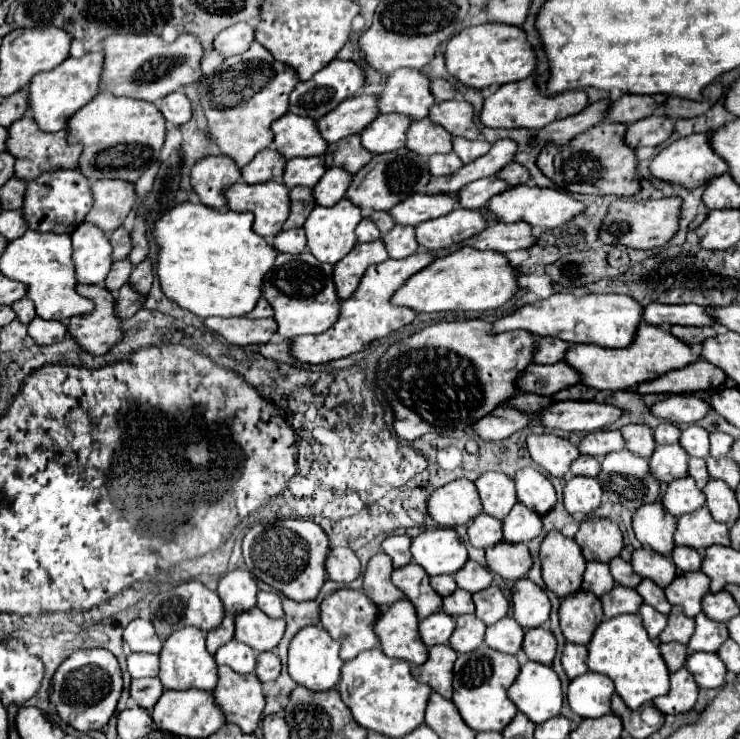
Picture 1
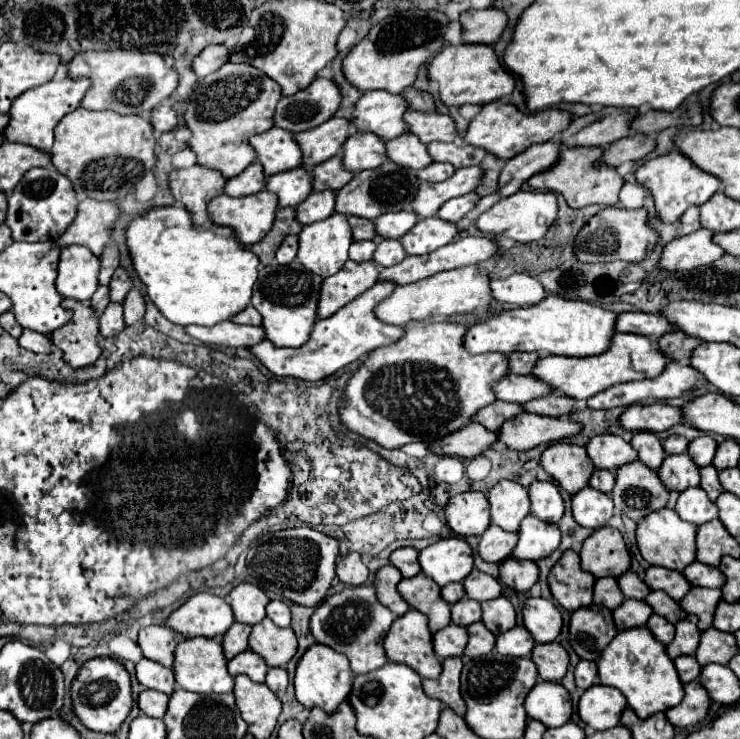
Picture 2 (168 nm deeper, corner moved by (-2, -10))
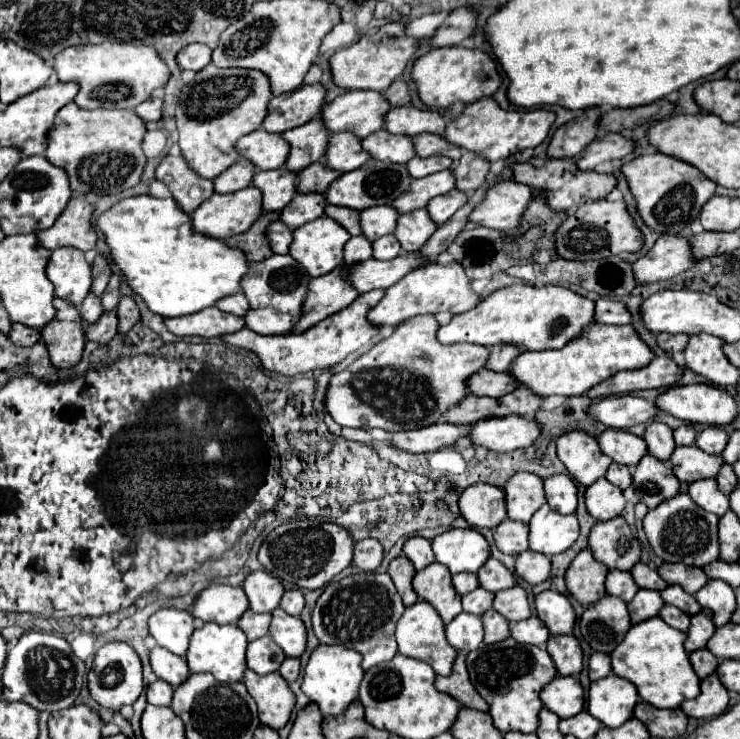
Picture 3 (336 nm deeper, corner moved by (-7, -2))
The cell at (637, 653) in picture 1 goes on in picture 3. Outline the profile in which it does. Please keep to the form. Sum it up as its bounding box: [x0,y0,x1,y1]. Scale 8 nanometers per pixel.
[611,617,701,709]

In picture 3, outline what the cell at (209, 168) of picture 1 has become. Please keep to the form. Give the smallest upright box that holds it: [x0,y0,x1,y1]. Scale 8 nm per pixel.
[155,157,213,213]

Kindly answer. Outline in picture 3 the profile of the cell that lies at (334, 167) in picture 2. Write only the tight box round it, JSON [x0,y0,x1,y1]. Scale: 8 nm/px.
[297,163,339,193]

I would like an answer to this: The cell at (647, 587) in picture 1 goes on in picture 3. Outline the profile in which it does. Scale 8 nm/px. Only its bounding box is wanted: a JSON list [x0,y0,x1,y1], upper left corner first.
[661,585,701,615]

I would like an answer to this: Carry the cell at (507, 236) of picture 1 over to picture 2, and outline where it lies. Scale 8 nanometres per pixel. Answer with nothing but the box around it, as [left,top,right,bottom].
[380,237,496,285]

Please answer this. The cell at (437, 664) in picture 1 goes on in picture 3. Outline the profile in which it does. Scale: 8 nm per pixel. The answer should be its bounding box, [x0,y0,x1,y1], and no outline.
[435,651,489,711]

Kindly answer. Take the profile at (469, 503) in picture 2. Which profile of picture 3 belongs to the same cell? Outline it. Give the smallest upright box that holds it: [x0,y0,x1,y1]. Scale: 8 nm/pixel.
[459,483,505,527]

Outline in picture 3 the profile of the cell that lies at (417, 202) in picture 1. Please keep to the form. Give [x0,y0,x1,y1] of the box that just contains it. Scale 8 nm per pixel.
[359,205,399,241]

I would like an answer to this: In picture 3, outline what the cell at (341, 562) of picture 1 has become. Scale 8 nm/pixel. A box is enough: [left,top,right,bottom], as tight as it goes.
[353,539,383,571]

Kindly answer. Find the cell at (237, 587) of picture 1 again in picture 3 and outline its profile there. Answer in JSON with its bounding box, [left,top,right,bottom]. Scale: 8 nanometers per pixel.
[243,571,285,613]

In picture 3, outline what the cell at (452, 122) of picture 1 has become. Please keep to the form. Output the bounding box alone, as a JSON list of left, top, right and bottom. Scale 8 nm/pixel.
[385,107,445,137]

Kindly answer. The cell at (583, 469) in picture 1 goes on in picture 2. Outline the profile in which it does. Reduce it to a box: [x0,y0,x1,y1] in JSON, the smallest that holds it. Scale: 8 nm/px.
[588,469,614,493]

